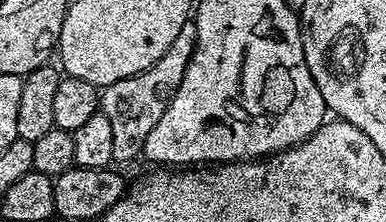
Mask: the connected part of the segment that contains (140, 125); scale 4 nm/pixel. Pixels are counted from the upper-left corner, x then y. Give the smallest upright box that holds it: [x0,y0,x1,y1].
[99,22,196,164]

